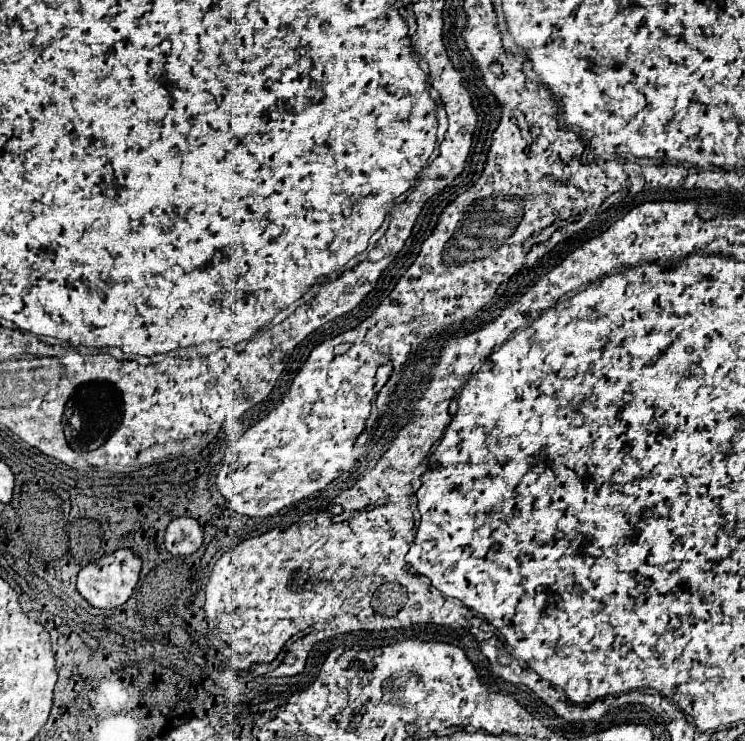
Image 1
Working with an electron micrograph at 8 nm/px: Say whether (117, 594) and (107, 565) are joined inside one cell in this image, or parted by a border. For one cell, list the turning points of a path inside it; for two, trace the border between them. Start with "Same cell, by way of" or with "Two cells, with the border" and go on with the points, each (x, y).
Same cell, by way of (112, 579)

